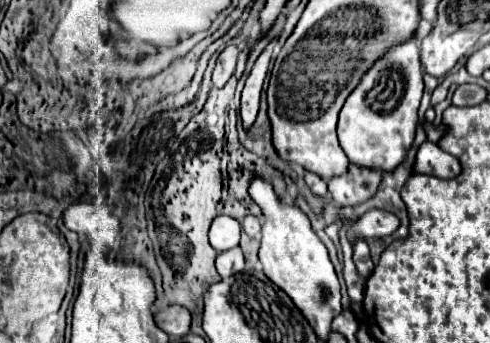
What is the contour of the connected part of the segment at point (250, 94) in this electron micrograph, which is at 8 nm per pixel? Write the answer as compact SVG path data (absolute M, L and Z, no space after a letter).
M278 38L271 41L270 45L260 53L260 57L256 59L248 79L246 79L246 85L244 85L244 91L242 91L242 109L240 109L240 115L242 115L242 121L244 121L244 129L250 129L250 125L254 123L256 119L256 113L258 113L258 105L260 105L260 91L262 91L262 83L264 83L264 77L266 77L266 71L268 71L268 63L270 63L273 53L273 47Z

